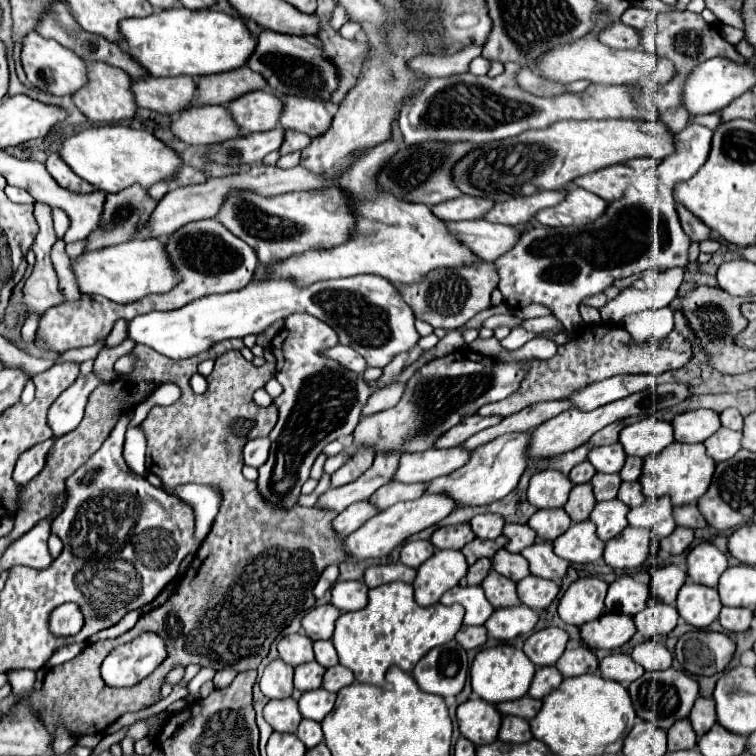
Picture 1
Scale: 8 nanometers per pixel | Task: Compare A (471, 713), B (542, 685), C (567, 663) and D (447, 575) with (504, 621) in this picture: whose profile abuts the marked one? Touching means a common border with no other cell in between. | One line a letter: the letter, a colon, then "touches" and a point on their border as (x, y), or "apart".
A: apart
B: apart
C: apart
D: apart

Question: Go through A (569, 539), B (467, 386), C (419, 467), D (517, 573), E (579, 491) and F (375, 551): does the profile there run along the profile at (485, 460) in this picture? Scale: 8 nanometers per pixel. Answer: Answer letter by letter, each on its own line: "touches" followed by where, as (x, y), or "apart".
A: apart
B: apart
C: touches (451, 471)
D: apart
E: apart
F: touches (442, 494)

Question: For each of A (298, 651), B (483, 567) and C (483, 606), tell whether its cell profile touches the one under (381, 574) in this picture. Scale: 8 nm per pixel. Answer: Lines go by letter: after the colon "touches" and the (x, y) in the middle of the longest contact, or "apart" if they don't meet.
A: apart
B: apart
C: apart

